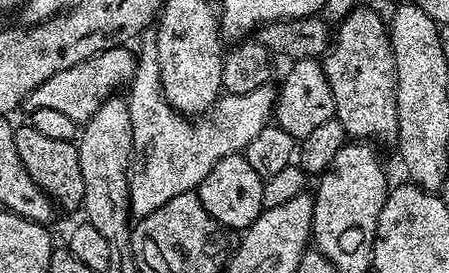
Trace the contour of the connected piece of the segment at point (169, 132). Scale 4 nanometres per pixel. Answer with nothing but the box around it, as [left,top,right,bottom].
[125,34,277,217]

